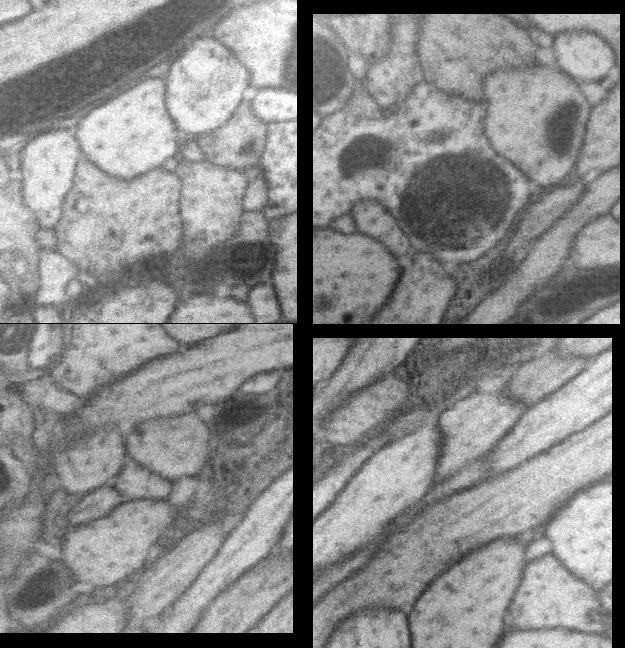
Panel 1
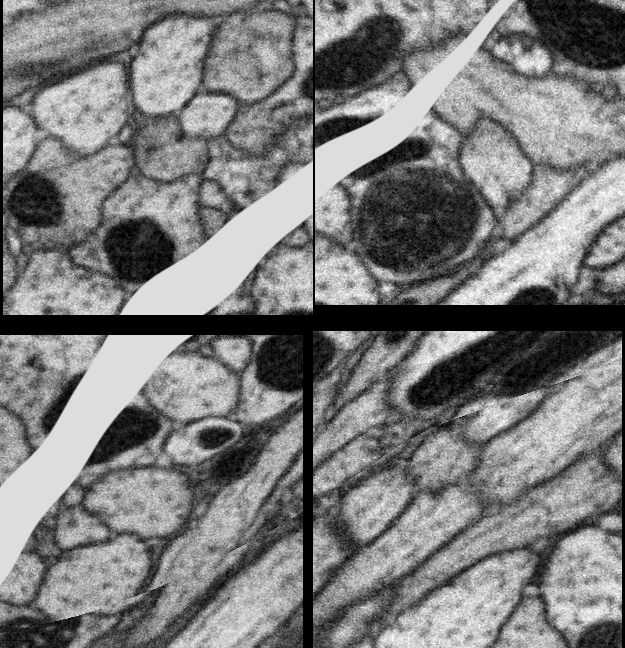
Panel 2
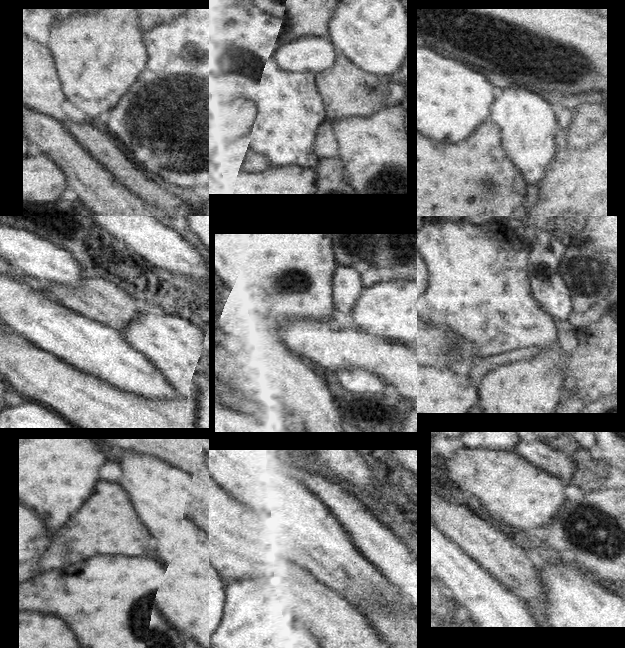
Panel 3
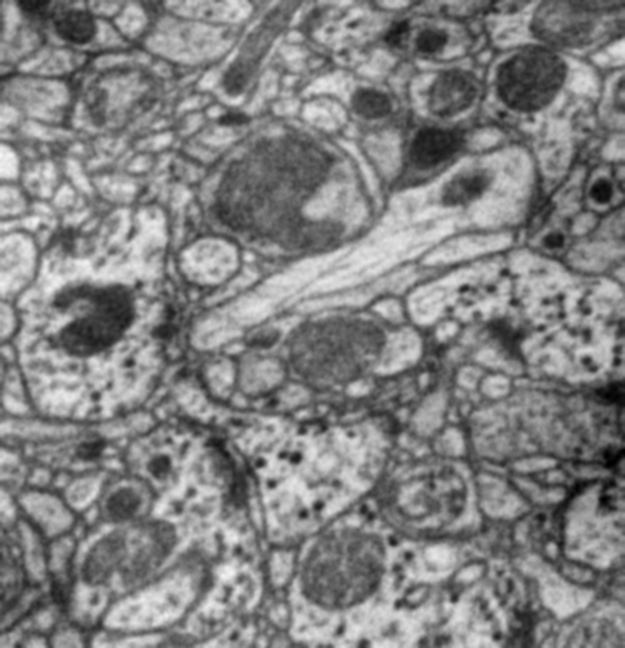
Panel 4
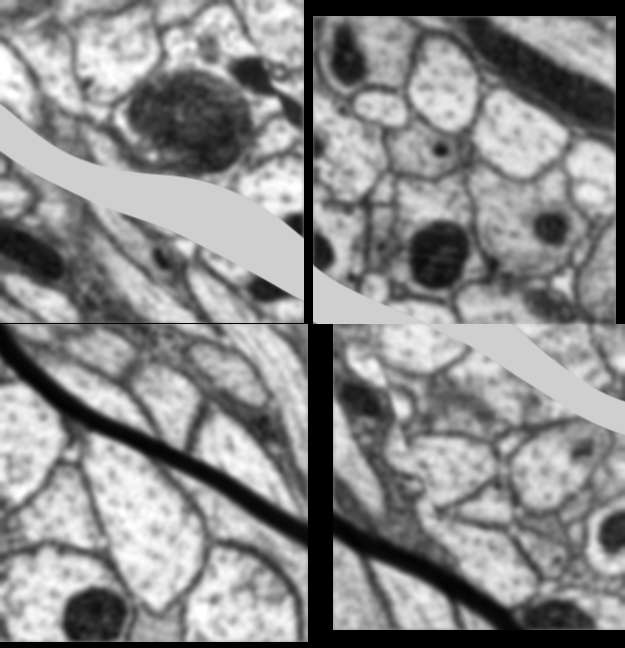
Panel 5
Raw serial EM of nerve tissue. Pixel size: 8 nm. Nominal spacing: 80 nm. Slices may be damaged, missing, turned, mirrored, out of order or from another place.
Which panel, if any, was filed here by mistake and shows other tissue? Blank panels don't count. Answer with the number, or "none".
4

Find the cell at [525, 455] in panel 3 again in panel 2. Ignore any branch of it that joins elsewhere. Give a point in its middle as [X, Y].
[18, 581]

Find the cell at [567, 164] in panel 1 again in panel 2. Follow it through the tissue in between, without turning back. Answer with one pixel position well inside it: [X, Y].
[494, 161]

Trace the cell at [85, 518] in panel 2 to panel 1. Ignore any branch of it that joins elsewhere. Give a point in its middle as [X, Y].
[136, 483]

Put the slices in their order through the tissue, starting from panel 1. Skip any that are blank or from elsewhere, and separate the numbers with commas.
1, 3, 5, 2

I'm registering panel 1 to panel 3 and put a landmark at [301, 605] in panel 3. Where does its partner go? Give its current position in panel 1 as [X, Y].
[329, 626]

